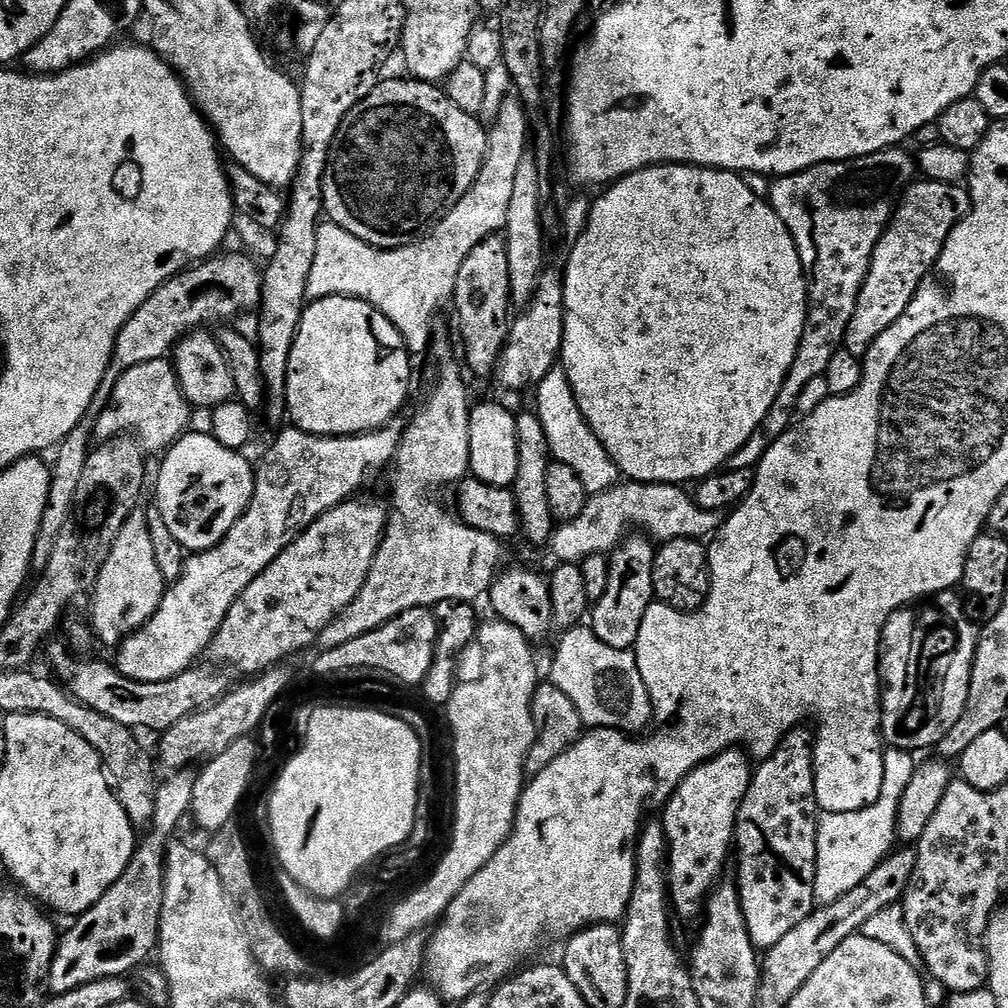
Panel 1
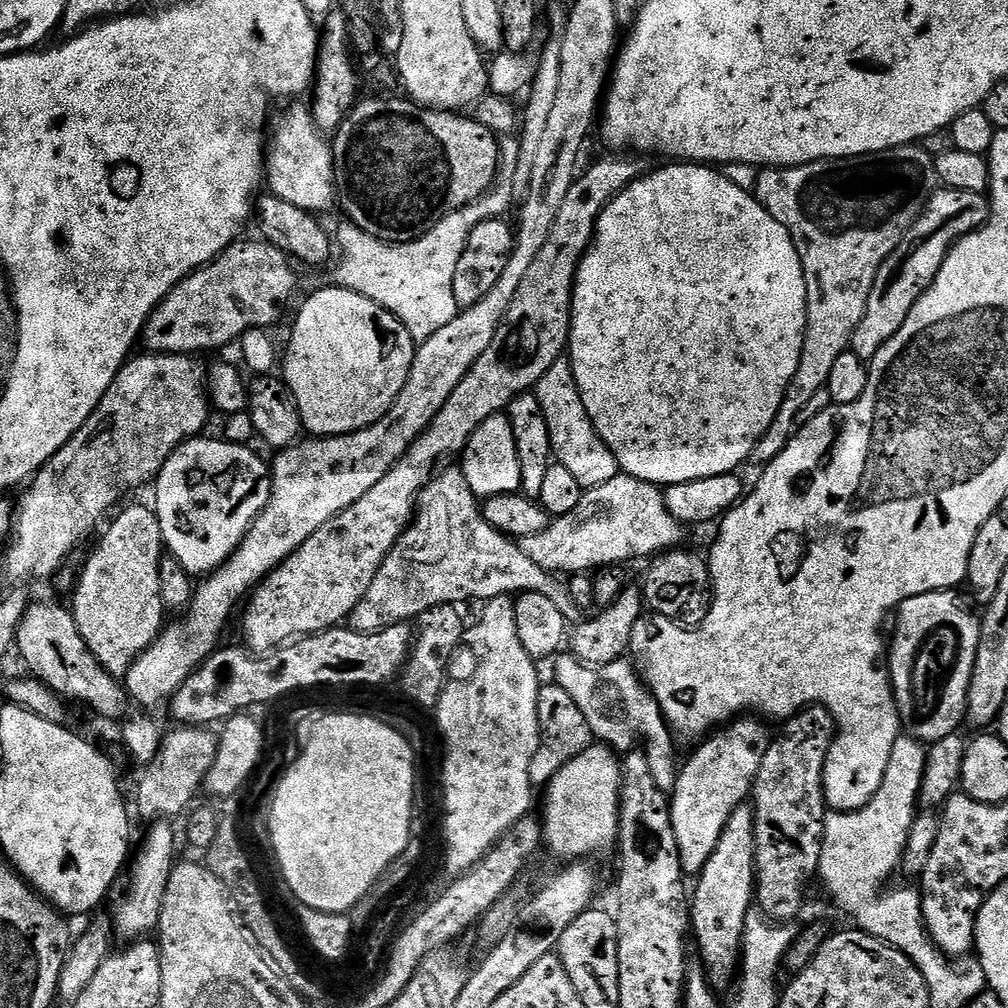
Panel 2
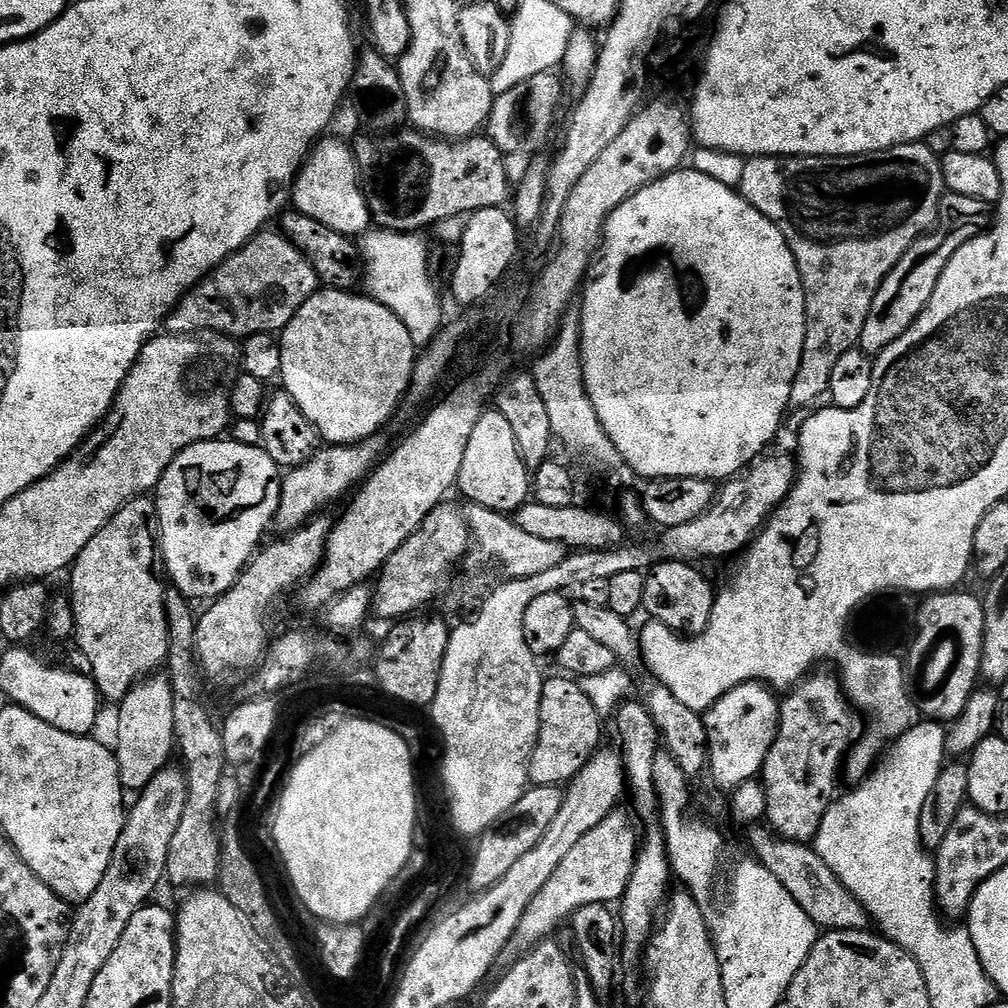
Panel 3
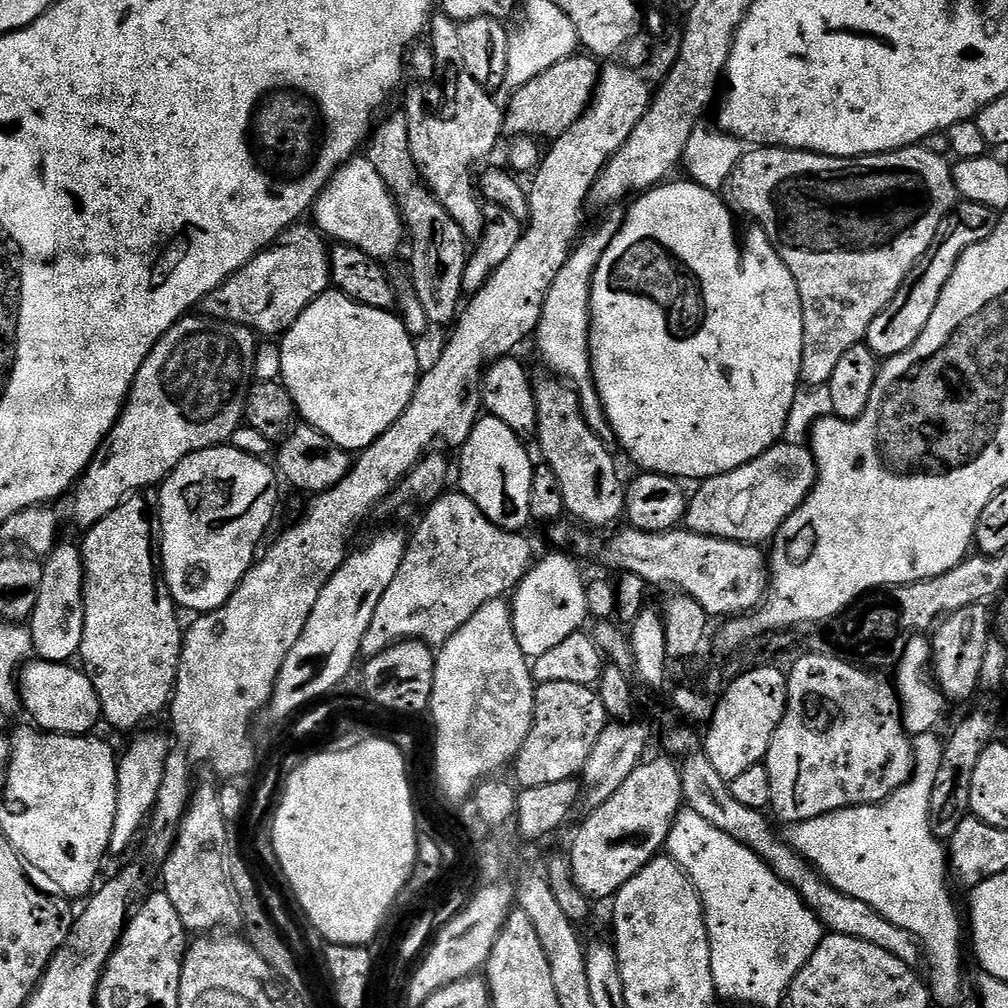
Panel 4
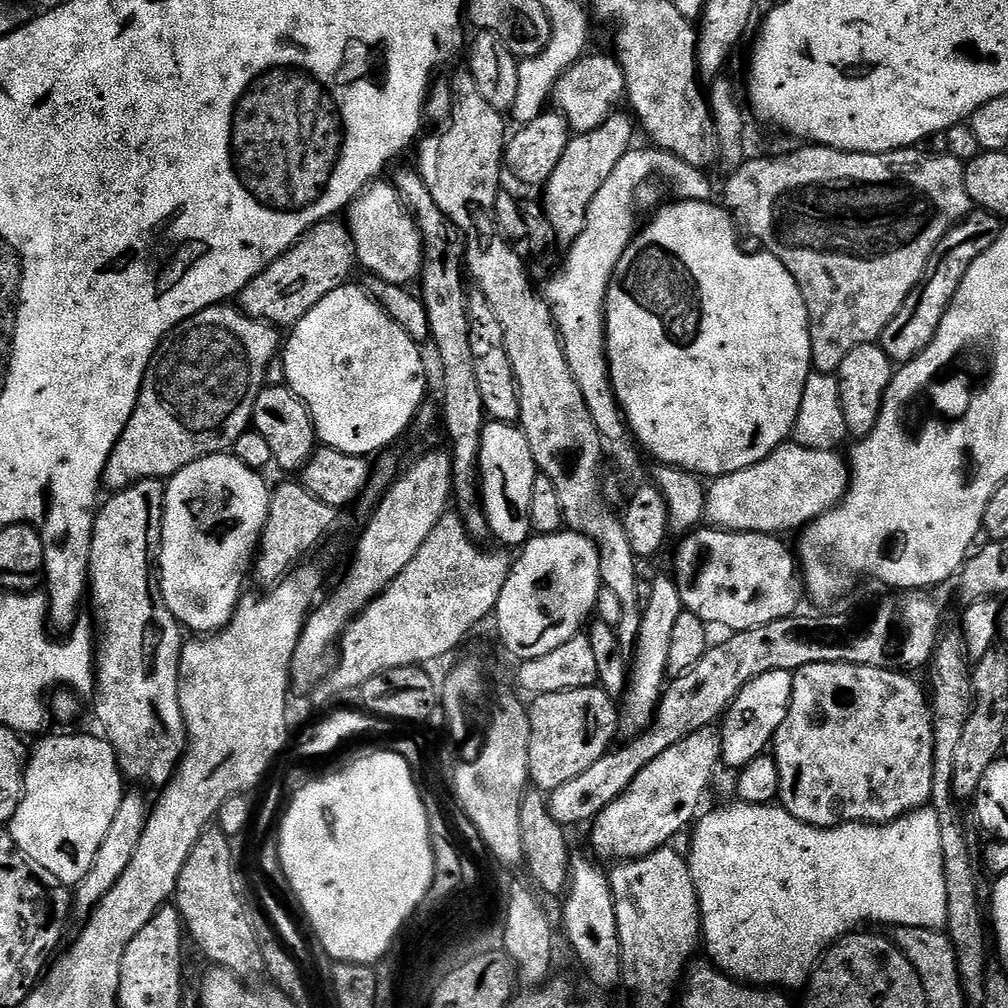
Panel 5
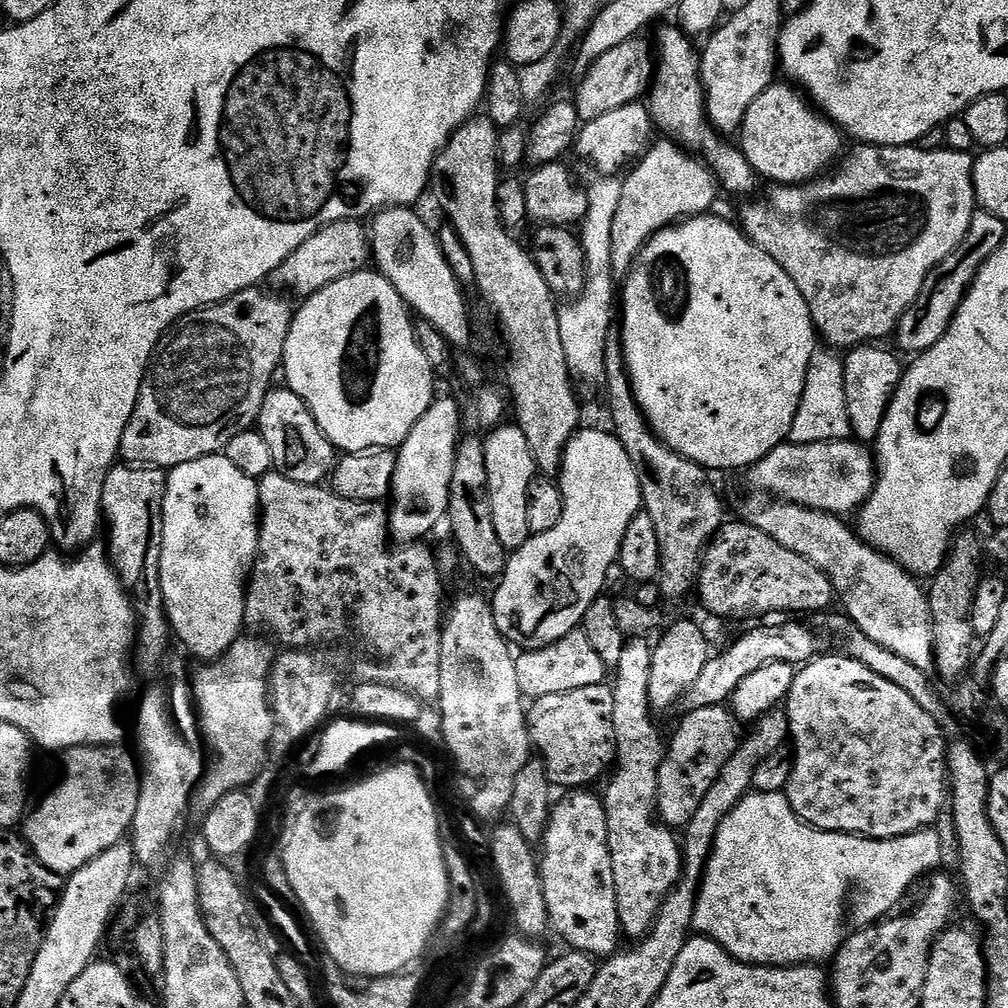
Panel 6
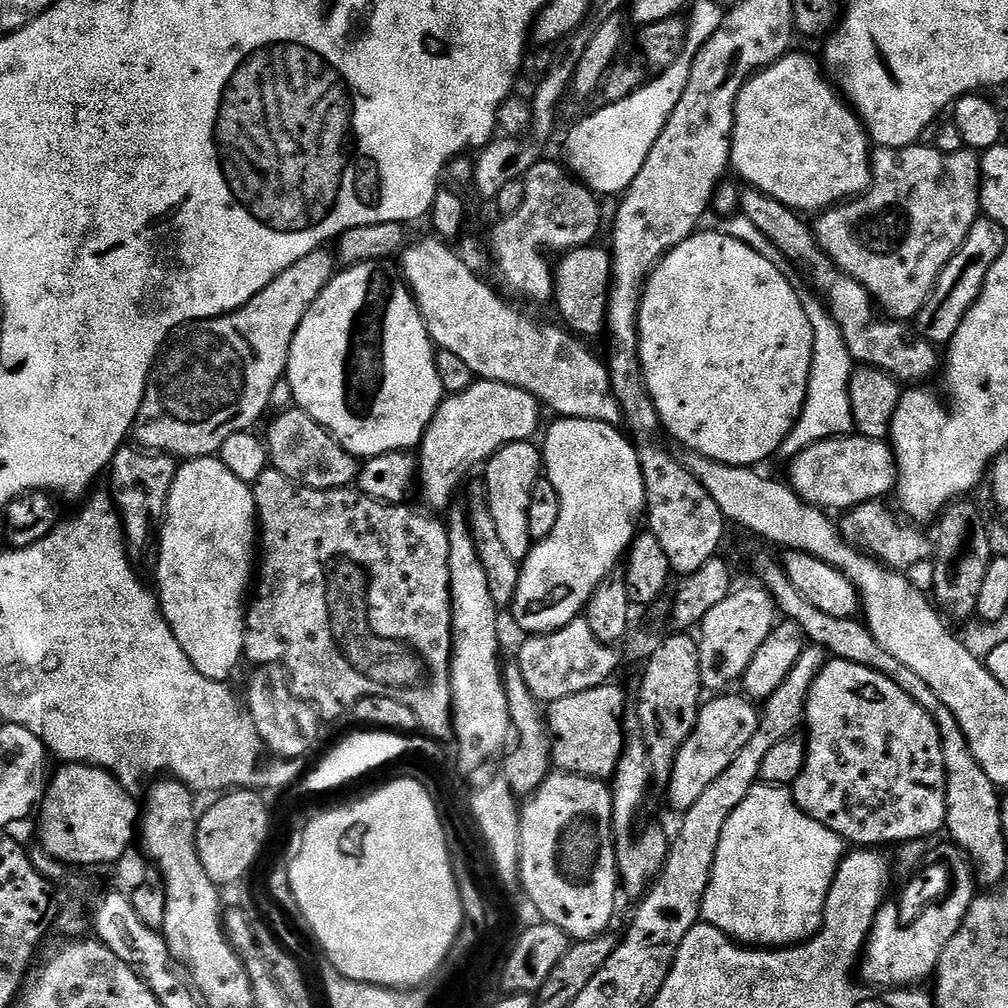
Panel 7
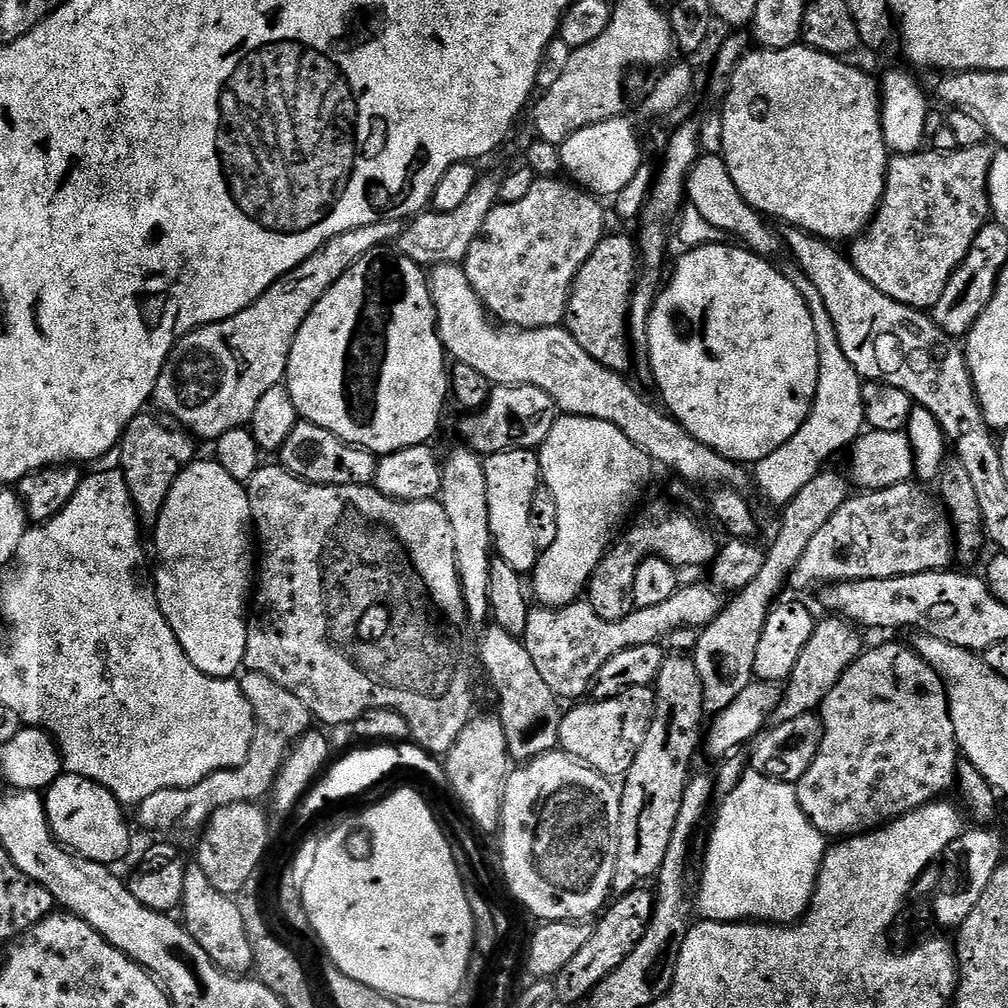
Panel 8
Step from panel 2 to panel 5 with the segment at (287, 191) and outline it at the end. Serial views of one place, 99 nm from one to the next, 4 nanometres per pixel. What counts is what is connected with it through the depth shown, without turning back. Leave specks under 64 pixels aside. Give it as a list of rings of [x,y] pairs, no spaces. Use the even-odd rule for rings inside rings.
[[[373,182],[348,205],[346,209],[346,223],[352,233],[352,241],[356,244],[356,254],[361,265],[365,264],[373,276],[381,276],[386,282],[394,282],[405,286],[411,285],[419,277],[424,266],[424,243],[416,220],[408,212],[408,208],[400,201],[395,188],[388,182]]]

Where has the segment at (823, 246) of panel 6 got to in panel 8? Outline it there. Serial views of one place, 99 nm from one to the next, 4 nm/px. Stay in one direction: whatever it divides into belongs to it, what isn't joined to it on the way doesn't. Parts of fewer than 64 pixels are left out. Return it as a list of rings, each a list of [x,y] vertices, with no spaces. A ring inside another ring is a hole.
[[[983,143],[973,148],[957,148],[954,152],[917,150],[889,159],[884,196],[876,207],[876,215],[850,244],[851,262],[870,286],[878,286],[878,290],[882,290],[886,298],[894,298],[894,302],[921,310],[931,310],[938,298],[942,298],[946,282],[950,282],[954,270],[958,270],[966,258],[978,230],[990,220],[988,168],[994,152],[988,147]]]

